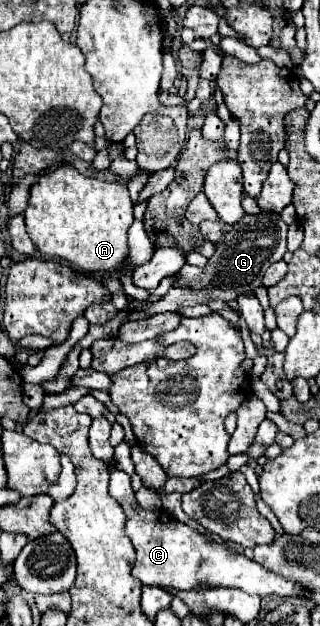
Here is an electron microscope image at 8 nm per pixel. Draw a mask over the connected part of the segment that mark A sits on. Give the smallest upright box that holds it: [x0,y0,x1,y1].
[25,164,133,272]

